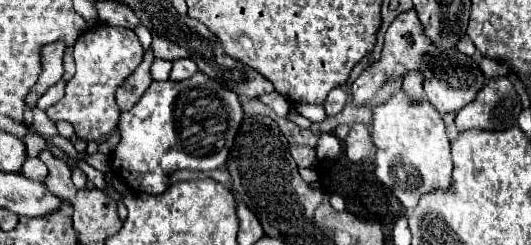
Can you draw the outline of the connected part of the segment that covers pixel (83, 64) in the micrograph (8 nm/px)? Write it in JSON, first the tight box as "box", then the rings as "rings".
{"box":[45,24,143,142],"rings":[[[107,24],[89,26],[73,46],[77,72],[67,82],[65,96],[45,114],[53,120],[67,120],[75,126],[75,136],[79,140],[91,142],[109,134],[119,122],[119,108],[115,104],[115,90],[123,84],[123,80],[141,64],[143,48],[135,36],[135,32],[125,28],[113,28]]]}

